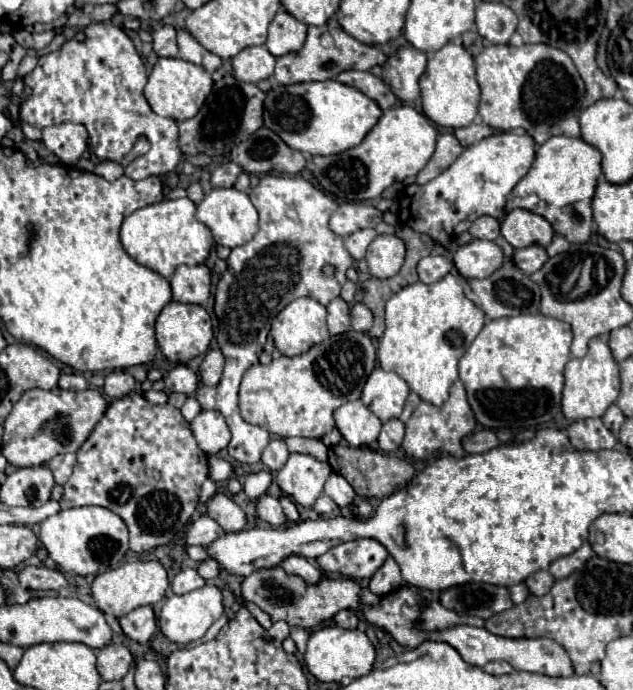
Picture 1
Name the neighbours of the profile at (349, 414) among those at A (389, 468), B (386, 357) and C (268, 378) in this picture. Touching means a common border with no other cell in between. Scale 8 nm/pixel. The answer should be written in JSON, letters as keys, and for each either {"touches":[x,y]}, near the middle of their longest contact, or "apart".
{"A":{"touches":[357,446]},"B":"apart","C":{"touches":[339,407]}}

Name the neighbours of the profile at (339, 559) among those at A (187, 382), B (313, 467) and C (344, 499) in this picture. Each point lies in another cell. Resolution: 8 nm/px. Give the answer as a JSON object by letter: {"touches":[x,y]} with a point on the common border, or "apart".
{"A":"apart","B":"apart","C":"apart"}

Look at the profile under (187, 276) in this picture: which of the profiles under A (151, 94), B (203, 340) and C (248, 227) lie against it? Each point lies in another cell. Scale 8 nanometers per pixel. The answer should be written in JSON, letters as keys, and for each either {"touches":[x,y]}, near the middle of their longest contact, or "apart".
{"A":"apart","B":{"touches":[189,303]},"C":"apart"}

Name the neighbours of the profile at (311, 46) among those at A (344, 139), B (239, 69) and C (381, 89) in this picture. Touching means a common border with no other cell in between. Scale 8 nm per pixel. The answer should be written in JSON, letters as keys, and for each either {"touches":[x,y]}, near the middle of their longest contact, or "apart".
{"A":{"touches":[302,82]},"B":{"touches":[274,67]},"C":{"touches":[352,69]}}

